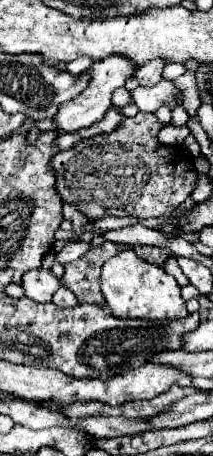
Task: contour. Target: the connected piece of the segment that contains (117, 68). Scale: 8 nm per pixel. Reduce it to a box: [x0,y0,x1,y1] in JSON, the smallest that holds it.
[53,56,135,134]

